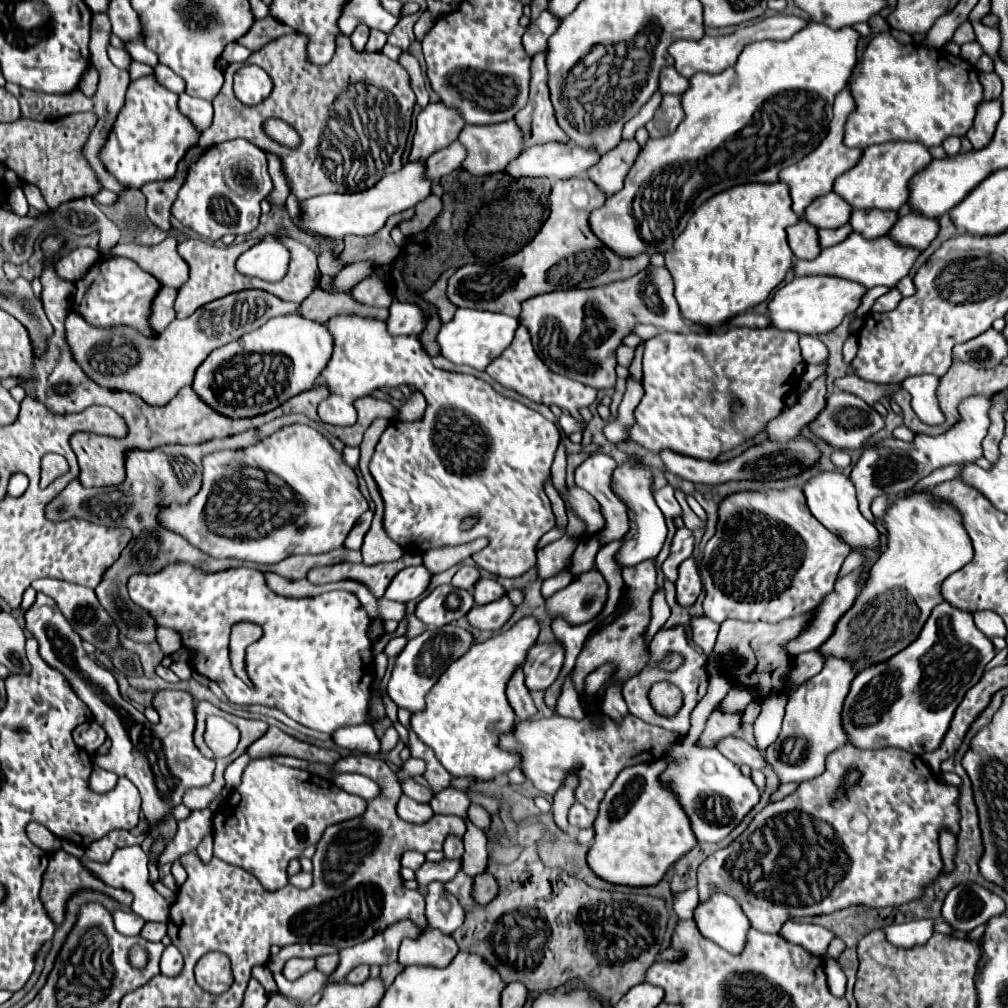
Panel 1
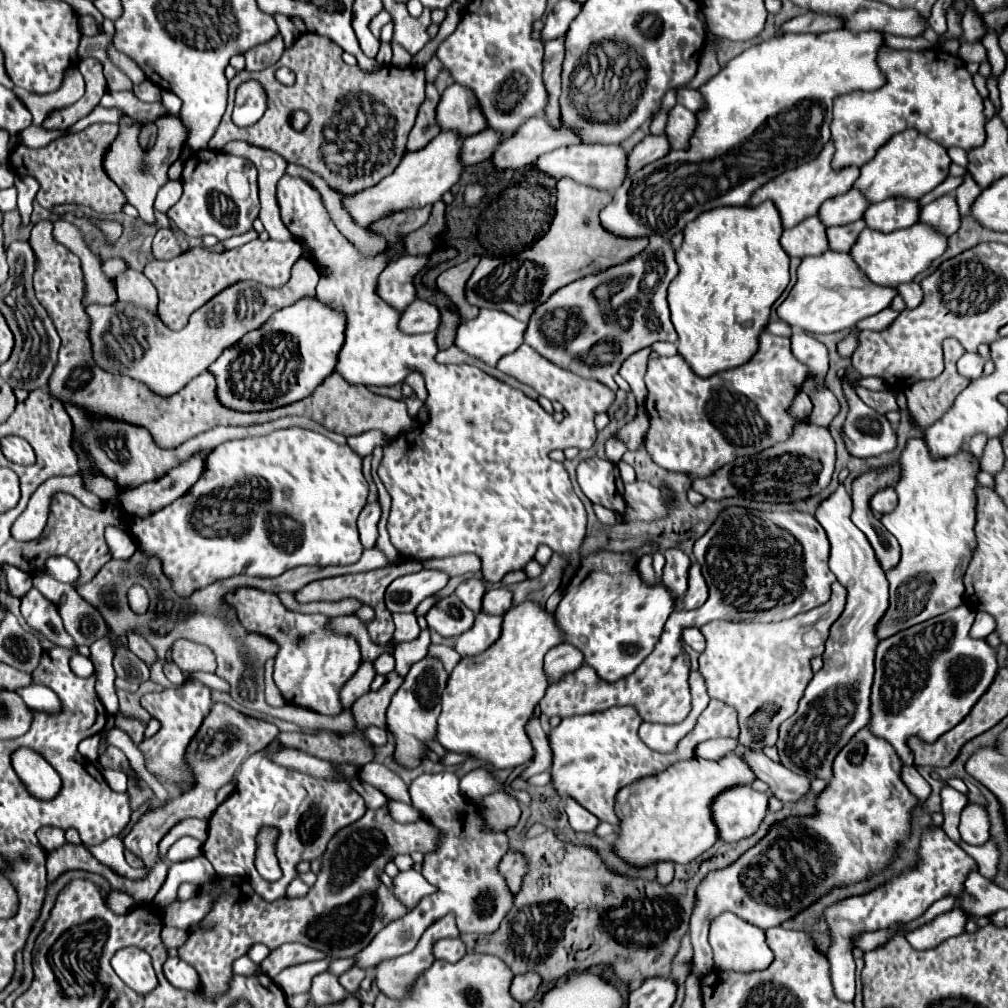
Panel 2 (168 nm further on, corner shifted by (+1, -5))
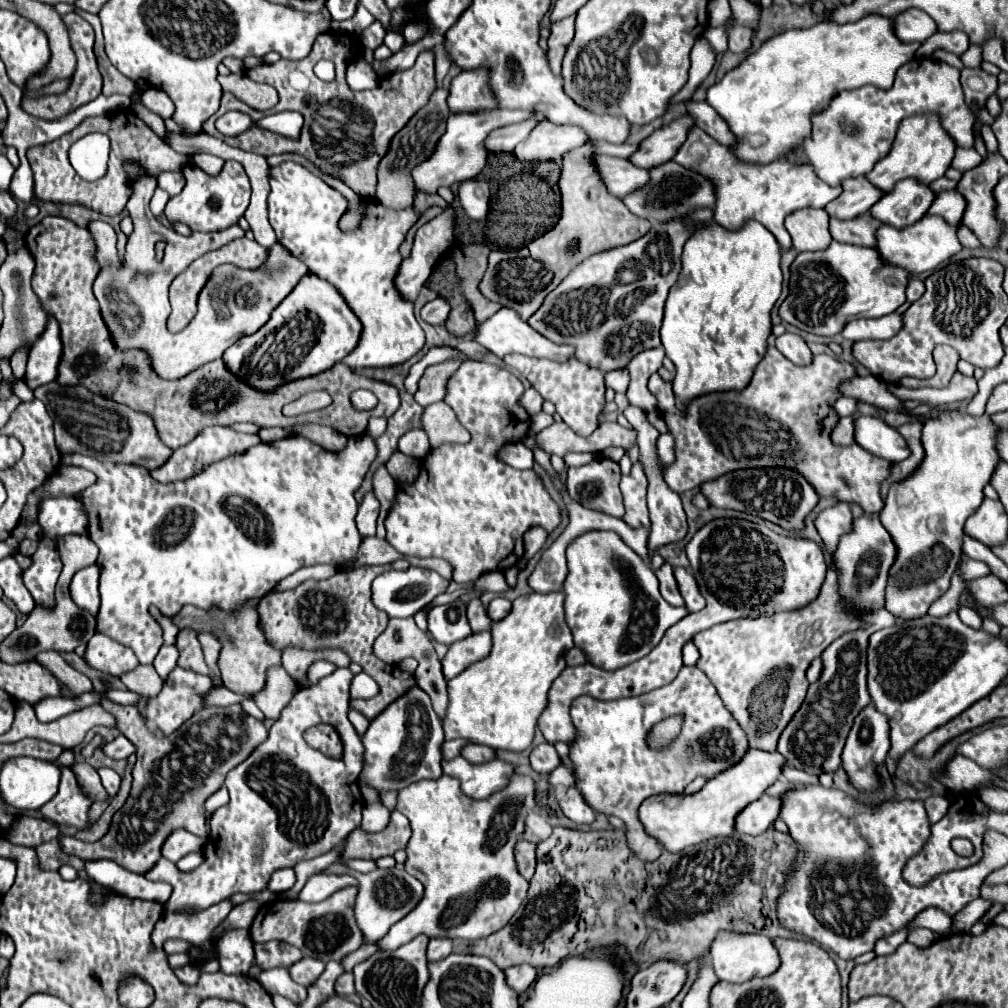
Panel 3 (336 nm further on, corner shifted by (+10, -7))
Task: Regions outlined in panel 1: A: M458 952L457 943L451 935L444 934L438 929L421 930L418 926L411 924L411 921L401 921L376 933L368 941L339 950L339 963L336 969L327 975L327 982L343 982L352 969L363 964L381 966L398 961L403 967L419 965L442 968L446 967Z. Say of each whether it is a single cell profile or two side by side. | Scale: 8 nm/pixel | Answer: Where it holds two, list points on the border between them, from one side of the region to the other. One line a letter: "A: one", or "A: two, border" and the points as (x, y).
A: two, border (421, 931), (414, 937), (406, 937), (400, 943), (397, 960)

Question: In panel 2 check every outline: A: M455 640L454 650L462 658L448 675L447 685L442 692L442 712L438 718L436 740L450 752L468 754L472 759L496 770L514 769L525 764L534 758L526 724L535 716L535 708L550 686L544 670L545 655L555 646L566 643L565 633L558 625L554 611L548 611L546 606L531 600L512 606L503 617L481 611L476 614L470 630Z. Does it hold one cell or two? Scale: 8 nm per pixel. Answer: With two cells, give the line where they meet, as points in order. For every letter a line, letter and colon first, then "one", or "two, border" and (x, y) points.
A: two, border (502, 617), (498, 637), (482, 652), (462, 658)

